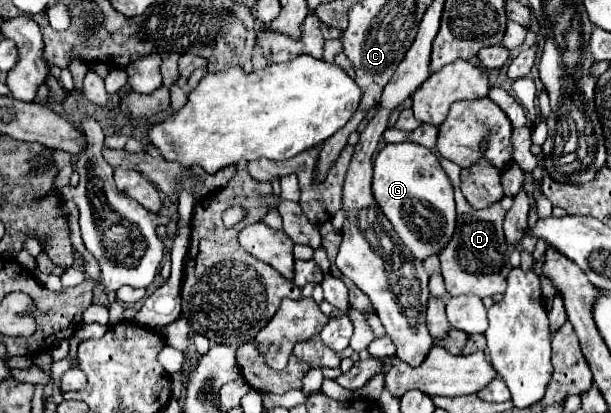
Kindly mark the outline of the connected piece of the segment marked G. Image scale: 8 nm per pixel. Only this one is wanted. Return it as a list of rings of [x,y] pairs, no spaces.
[[[397,143],[397,145],[385,145],[375,159],[375,175],[373,175],[373,195],[387,215],[387,219],[397,229],[397,235],[401,237],[403,245],[413,253],[413,257],[427,259],[429,255],[439,253],[449,237],[455,231],[455,201],[453,201],[453,189],[449,183],[449,177],[445,175],[437,155],[417,143]]]

